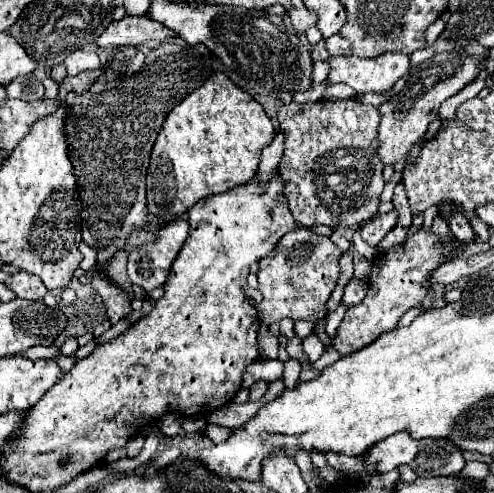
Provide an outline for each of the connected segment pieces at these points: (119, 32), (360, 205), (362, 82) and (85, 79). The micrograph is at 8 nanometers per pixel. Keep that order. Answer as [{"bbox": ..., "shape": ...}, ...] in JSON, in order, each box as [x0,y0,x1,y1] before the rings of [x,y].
[{"bbox":[95,16,175,48],"shape":[[[125,16],[123,20],[111,22],[105,28],[105,32],[97,38],[95,44],[99,48],[123,46],[123,44],[139,46],[149,40],[165,42],[171,36],[175,36],[175,32],[169,32],[169,28],[165,28],[163,24],[157,24],[155,20],[149,20],[147,16]]]},{"bbox":[277,98,385,226],"shape":[[[357,98],[351,100],[317,100],[305,104],[285,104],[277,112],[279,126],[285,134],[285,152],[279,162],[279,176],[283,180],[283,192],[293,212],[293,218],[301,226],[355,226],[365,224],[379,206],[379,194],[385,186],[381,160],[377,160],[377,124],[379,112],[375,106],[365,104]]]},{"bbox":[327,54,409,94],"shape":[[[385,54],[385,56],[377,56],[373,60],[369,58],[357,58],[357,56],[335,56],[329,58],[329,76],[327,76],[327,86],[343,82],[347,86],[351,86],[355,92],[365,94],[365,92],[389,92],[389,88],[401,78],[405,76],[405,72],[409,72],[409,56],[405,54]]]},{"bbox":[59,70,103,98],"shape":[[[95,70],[95,72],[83,72],[77,76],[69,76],[59,84],[59,98],[65,98],[67,92],[77,92],[81,94],[85,88],[89,88],[89,84],[93,84],[95,80],[99,80],[99,76],[103,74],[103,70]]]}]

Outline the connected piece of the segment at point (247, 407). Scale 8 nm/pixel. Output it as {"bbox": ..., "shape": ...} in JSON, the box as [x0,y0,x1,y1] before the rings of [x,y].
{"bbox":[209,402,261,428],"shape":[[[229,402],[221,408],[217,408],[211,416],[209,422],[219,424],[219,426],[233,426],[233,428],[241,428],[245,424],[245,420],[253,418],[253,412],[261,408],[259,402],[245,402],[245,404],[237,404],[237,402]]]}

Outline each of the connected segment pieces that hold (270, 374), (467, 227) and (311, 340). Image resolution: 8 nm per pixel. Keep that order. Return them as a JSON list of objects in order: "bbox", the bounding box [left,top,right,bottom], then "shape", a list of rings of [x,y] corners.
[{"bbox":[242,359,284,389],"shape":[[[257,359],[246,368],[243,375],[242,387],[249,389],[256,381],[265,380],[272,382],[283,376],[284,363],[279,359],[267,360]]]},{"bbox":[447,216,477,244],"shape":[[[453,216],[453,220],[447,220],[449,222],[449,228],[451,228],[451,232],[455,234],[455,238],[459,240],[459,242],[467,242],[467,244],[471,244],[471,242],[475,242],[475,238],[477,238],[477,234],[475,234],[475,230],[471,228],[471,224],[469,224],[469,220],[465,220],[465,216]]]},{"bbox":[302,334,325,362],"shape":[[[309,334],[307,338],[303,338],[302,344],[303,350],[305,354],[307,354],[307,358],[309,358],[309,362],[315,362],[315,360],[319,360],[319,356],[325,352],[325,350],[323,350],[323,344],[321,344],[321,340],[319,340],[315,334]]]}]

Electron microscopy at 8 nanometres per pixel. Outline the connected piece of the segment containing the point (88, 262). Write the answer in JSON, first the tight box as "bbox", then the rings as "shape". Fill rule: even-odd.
{"bbox":[78,242,97,271],"shape":[[[84,242],[79,244],[78,249],[83,255],[83,260],[80,263],[80,267],[82,267],[83,270],[88,271],[95,264],[97,253],[93,250],[93,248],[89,248],[89,246],[87,246]]]}

